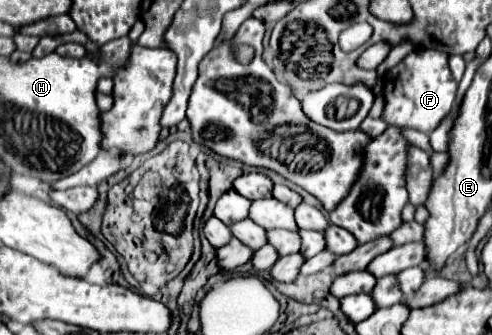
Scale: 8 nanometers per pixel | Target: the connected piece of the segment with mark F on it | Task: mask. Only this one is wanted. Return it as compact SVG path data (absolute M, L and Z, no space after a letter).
M415 49L405 57L403 63L391 69L389 85L385 85L385 111L383 119L395 127L413 127L423 133L431 133L451 111L455 105L457 83L453 81L447 55L437 49Z

